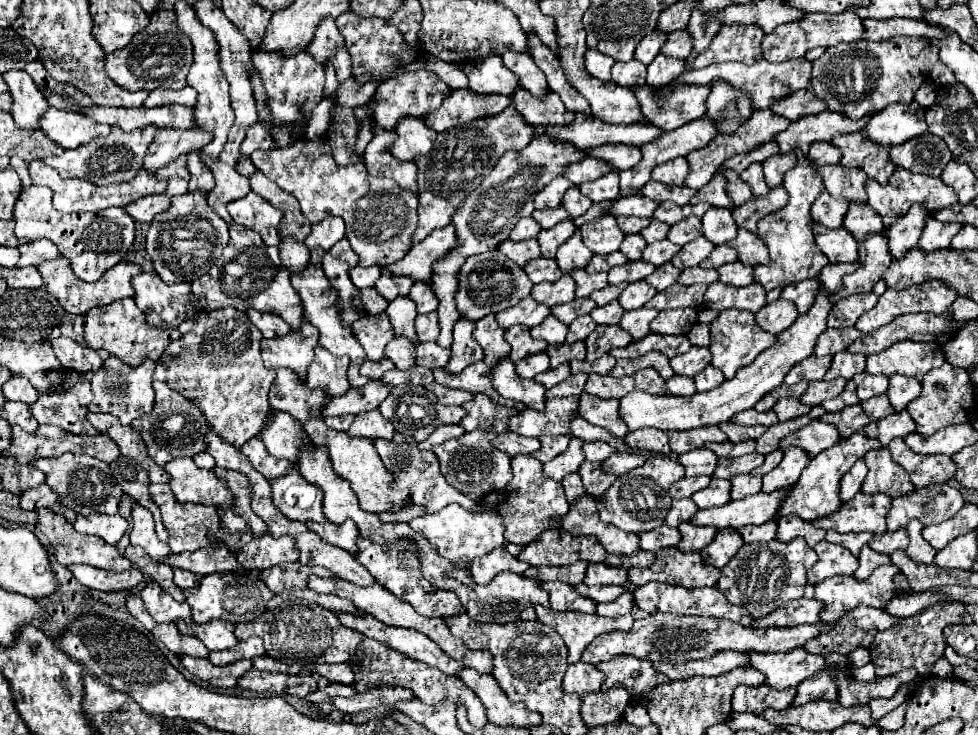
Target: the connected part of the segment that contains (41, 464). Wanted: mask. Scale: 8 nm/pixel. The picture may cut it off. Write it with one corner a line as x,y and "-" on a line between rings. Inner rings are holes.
62,454
60,458
38,458
30,462
34,468
42,470
46,474
46,484
58,492
64,506
72,508
76,514
88,516
88,514
116,514
118,502
122,496
120,484
112,480
110,468
106,462
100,462
92,456
78,456
78,454

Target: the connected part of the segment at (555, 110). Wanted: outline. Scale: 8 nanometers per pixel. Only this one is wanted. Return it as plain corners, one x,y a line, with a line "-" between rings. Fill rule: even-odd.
518,88
512,98
514,98
520,114
530,124
564,126
564,124
570,124
574,120
574,112
566,110
560,96
556,96
554,92
548,92
548,96
544,96
544,100
536,100
528,92
524,92
524,88

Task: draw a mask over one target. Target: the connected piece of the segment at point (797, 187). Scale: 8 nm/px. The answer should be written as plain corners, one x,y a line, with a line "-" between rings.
796,152
796,156
798,164
796,168
784,174
784,184
782,184
790,196
786,208
782,208
780,212
772,212
770,216
764,216
758,228
760,238
768,244
770,262
766,266
754,268
754,280
760,282
766,290
784,288
790,282
814,278
828,264
828,258
824,256
824,252
820,252
820,248
814,242
814,232
812,232
814,222
810,216
810,206
824,190
824,184
820,184
820,176
816,176
816,170
808,168
806,156
800,156
800,152

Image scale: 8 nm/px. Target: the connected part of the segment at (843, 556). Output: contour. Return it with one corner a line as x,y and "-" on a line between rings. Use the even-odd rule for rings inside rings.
826,540
818,542
814,546
816,554
818,554
818,562
808,570
808,582
810,584
818,584
830,576
836,574
854,574
858,568
858,558
852,556
846,548
830,544

